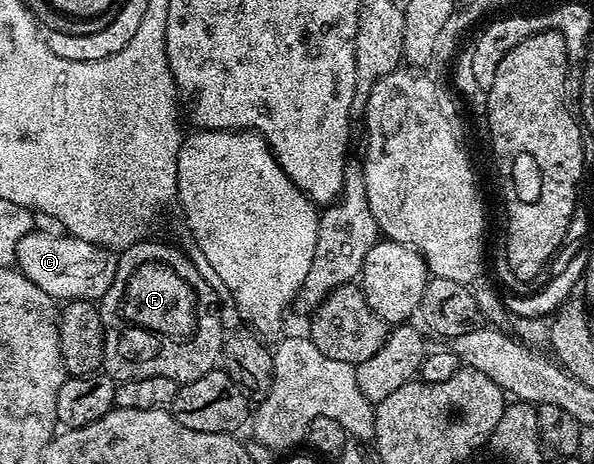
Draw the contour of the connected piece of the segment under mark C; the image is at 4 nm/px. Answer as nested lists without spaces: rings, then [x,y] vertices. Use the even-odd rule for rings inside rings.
[[[31,232],[19,240],[16,266],[22,271],[25,278],[32,280],[32,284],[36,284],[36,288],[48,292],[50,298],[97,303],[106,295],[112,280],[116,276],[118,260],[105,246],[97,246],[88,240],[80,240],[73,236],[57,238],[56,236]]]

